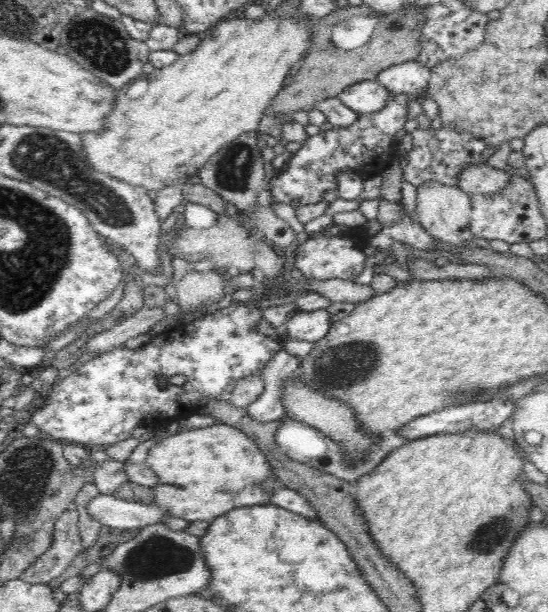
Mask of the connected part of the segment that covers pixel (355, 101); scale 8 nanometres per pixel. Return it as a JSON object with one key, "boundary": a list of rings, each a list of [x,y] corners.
{"boundary":[[[378,80],[353,83],[339,93],[340,101],[358,115],[380,111],[391,97],[391,93]]]}

